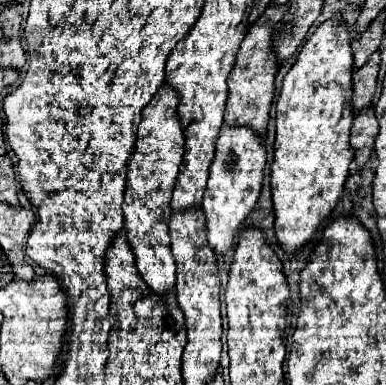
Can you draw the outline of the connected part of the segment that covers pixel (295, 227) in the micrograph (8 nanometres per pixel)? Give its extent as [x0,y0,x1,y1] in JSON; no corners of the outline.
[271,17,353,253]

